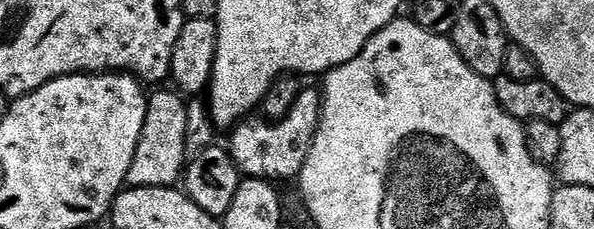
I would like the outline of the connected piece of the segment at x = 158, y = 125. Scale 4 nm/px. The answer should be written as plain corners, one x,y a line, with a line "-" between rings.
152,91
148,95
141,142
137,142
137,154
133,154
133,166
129,166
127,175
127,184
132,188
169,188
178,185
184,175
189,160
187,123
193,116
187,113
188,101
178,91
170,91

